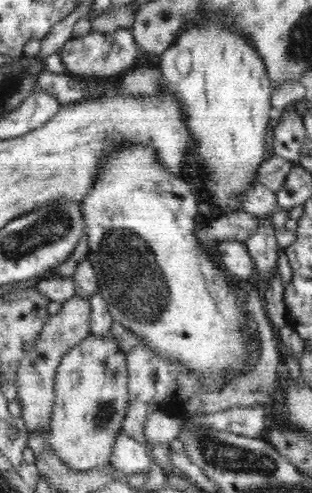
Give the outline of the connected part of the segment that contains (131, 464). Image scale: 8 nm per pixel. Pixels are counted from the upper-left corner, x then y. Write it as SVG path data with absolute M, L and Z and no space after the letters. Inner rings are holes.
M122 432L117 435L113 443L110 463L128 477L134 473L149 471L151 467L151 459L149 459L145 444L135 441Z

